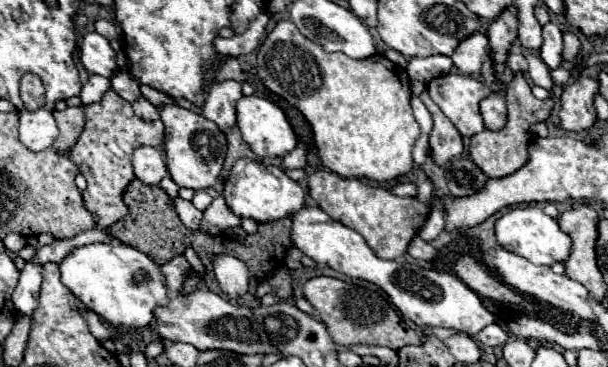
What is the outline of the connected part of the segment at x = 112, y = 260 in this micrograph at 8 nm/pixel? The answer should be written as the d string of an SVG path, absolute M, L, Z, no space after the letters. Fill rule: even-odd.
M120 242L76 246L58 266L62 284L112 326L146 328L152 320L152 310L168 296L160 266L144 252Z

